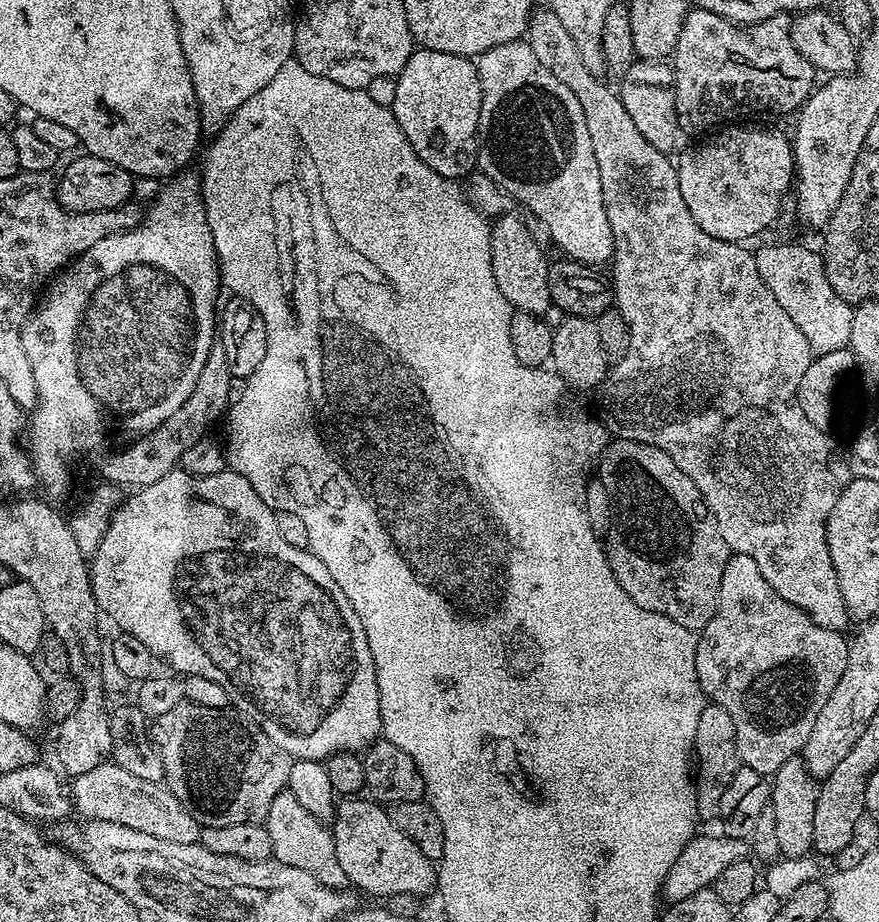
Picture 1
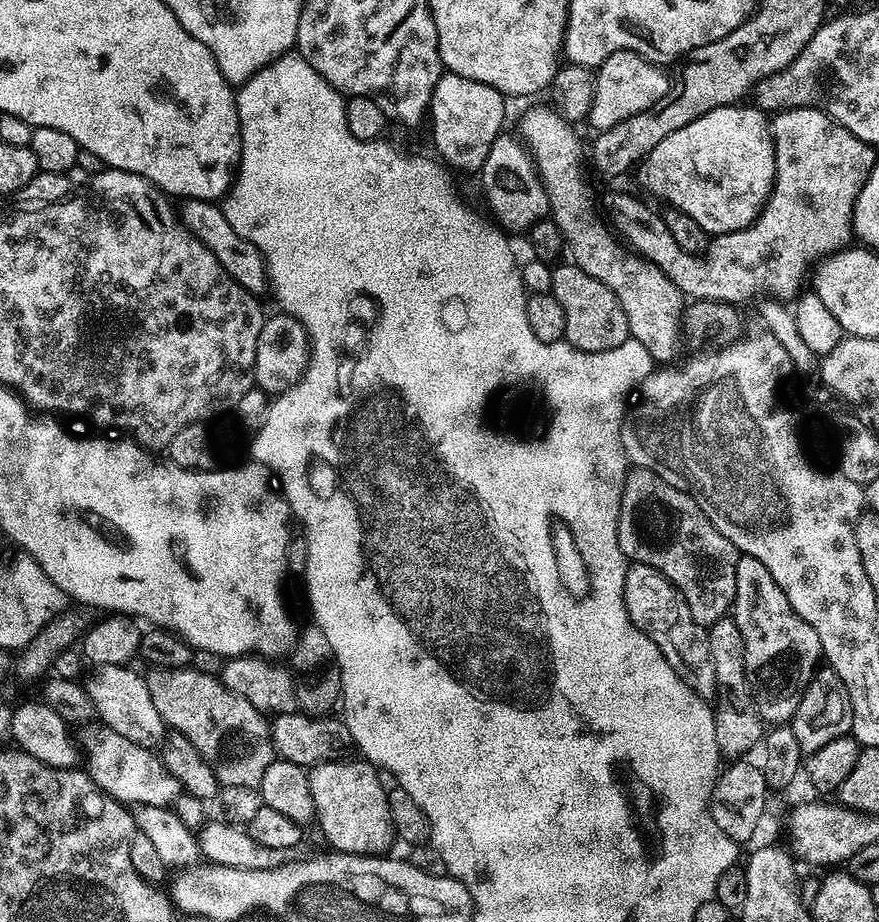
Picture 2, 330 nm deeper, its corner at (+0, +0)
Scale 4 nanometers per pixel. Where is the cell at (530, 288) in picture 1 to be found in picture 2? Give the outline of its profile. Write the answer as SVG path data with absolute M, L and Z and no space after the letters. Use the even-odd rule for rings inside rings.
M502 134L490 146L490 154L478 173L484 200L493 221L507 233L523 233L549 215L549 198L527 148L515 135Z

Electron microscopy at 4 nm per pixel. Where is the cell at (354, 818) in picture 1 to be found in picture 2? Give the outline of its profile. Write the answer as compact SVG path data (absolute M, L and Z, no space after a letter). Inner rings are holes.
M352 759L329 760L311 765L308 781L310 782L310 798L314 798L314 806L316 807L315 823L320 824L325 838L332 843L337 852L349 852L355 856L384 856L387 853L387 848L391 846L392 840L397 839L390 818L388 788L380 781L381 773L367 760Z

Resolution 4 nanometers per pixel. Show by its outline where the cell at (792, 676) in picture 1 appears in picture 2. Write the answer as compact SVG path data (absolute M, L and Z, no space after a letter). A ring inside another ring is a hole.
M744 554L738 562L736 593L730 613L738 630L742 630L744 665L748 689L761 720L772 726L784 726L798 710L812 681L822 664L818 634L790 606L790 598L782 594L782 586L774 582L770 570L758 558Z

